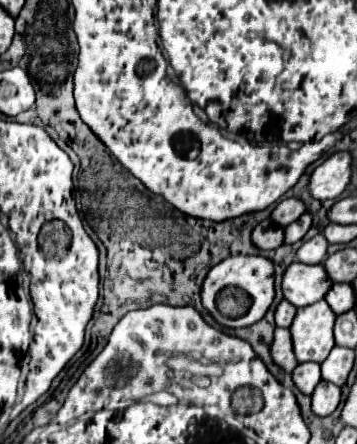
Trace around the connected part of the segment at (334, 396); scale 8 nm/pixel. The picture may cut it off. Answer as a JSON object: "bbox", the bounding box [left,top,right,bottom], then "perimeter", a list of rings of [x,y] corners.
{"bbox":[313,380,341,416],"perimeter":[[[321,380],[313,392],[313,412],[317,416],[329,416],[341,400],[341,388],[337,384]]]}

